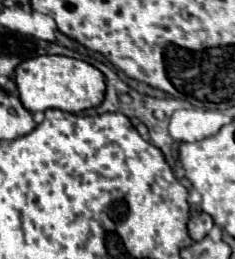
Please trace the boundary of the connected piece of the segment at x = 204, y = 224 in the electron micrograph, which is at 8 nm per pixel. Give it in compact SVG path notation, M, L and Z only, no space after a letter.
M205 212L195 214L189 220L189 236L193 240L203 240L211 228L213 228L213 218L209 214L205 214Z

